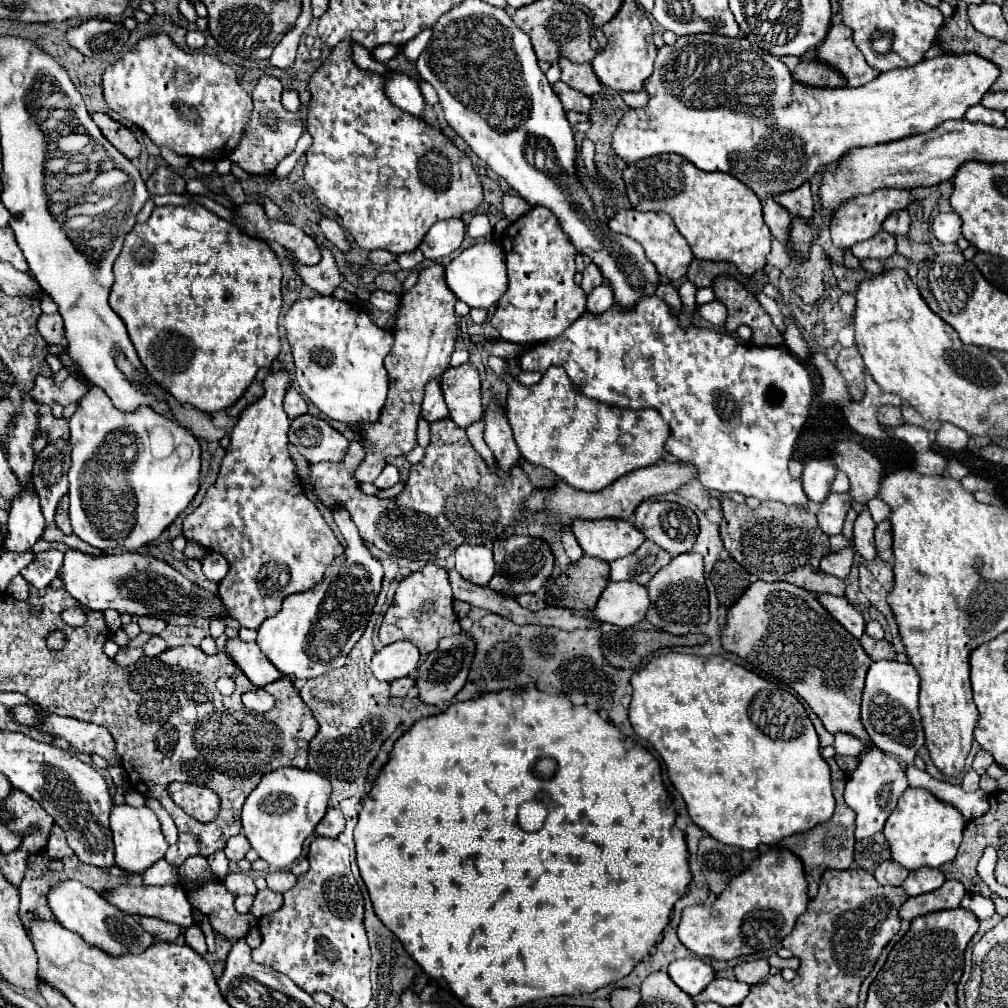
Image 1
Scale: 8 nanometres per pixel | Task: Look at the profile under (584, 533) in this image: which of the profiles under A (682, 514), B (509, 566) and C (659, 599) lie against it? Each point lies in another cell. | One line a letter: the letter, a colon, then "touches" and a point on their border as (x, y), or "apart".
A: touches (638, 530)
B: apart
C: apart

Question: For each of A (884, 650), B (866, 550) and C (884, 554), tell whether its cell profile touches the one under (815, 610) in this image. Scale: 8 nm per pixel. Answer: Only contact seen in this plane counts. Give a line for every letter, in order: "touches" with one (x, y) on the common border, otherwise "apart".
A: touches (864, 650)
B: apart
C: apart

